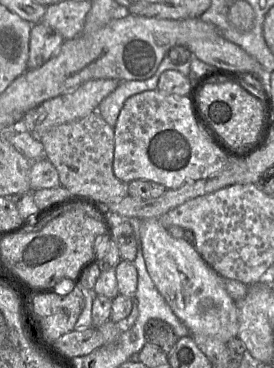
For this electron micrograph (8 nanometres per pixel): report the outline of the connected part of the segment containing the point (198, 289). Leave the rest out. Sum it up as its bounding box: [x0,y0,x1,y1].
[139,219,239,343]

